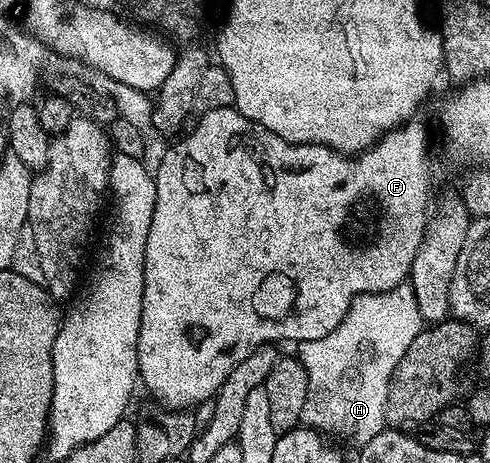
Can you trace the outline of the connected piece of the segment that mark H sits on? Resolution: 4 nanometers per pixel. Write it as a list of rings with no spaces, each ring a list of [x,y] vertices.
[[[409,283],[397,284],[390,292],[369,292],[357,296],[348,314],[344,314],[344,322],[340,322],[332,334],[324,334],[324,338],[315,340],[303,340],[299,347],[302,349],[296,352],[296,359],[304,366],[308,378],[308,398],[304,398],[301,423],[331,437],[347,436],[355,440],[358,446],[372,442],[372,438],[376,438],[376,434],[388,426],[386,407],[392,374],[396,366],[400,366],[400,358],[404,358],[408,346],[412,346],[416,334],[420,334],[423,327],[422,315],[416,306],[416,294]]]

